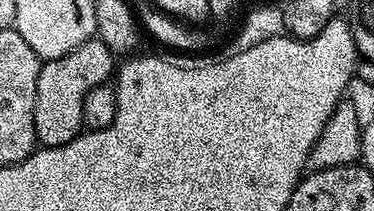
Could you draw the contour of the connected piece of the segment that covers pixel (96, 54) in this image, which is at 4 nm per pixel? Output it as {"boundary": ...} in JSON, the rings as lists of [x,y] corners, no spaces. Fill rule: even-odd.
{"boundary":[[[98,39],[86,41],[58,61],[42,62],[35,100],[35,140],[40,146],[63,145],[77,136],[84,128],[83,94],[89,92],[92,85],[108,84],[107,69],[114,70],[116,65],[116,58]]]}

